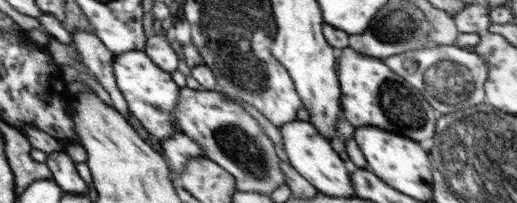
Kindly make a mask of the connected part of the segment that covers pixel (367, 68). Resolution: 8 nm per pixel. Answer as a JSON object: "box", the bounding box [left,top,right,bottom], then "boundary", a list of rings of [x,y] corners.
{"box":[337,46,437,142],"boundary":[[[347,46],[341,49],[341,54],[337,57],[337,73],[343,95],[342,118],[354,129],[372,126],[416,142],[432,137],[437,111],[425,103],[421,93],[405,78],[393,73],[382,59],[365,57]]]}

